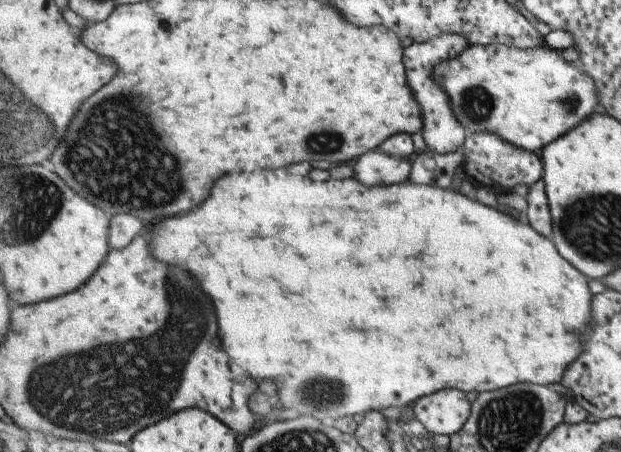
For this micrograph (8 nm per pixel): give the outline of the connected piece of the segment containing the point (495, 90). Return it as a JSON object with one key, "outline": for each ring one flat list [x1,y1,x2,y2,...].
{"outline":[[499,43,471,45,457,58,435,66,435,80,449,94,455,118,463,124,468,135,493,132,527,152,541,152,545,146,587,121,599,106,599,90,593,76,587,74,578,62,565,60,560,52,547,45,527,50]]}

